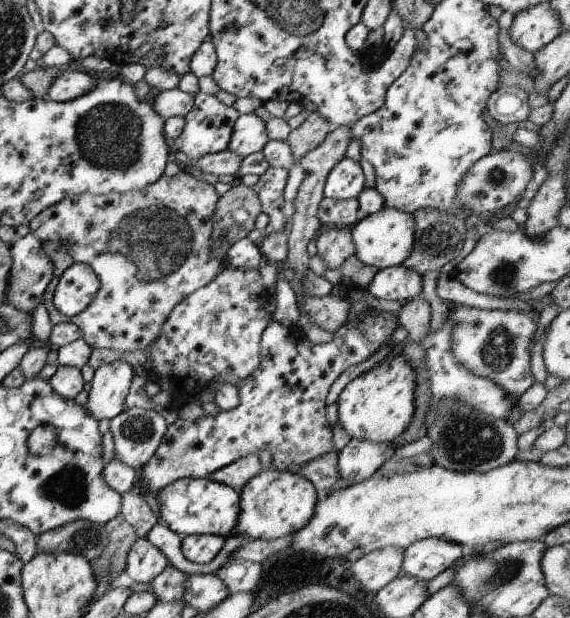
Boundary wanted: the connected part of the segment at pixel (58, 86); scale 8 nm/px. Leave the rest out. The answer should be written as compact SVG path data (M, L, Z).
M64 71L58 78L52 80L48 88L48 99L54 102L76 100L94 88L96 79L94 75L85 72Z

